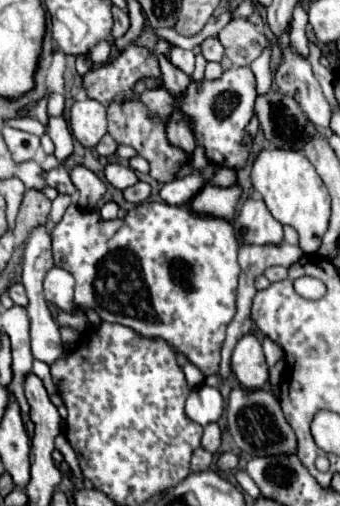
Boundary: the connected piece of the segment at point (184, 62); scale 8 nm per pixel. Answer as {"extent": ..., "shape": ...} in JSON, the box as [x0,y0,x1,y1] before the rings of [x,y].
{"extent":[167,46,195,76],"shape":[[[171,46],[167,58],[169,58],[169,62],[171,62],[175,68],[183,70],[183,72],[189,74],[189,76],[193,74],[193,68],[195,68],[195,54],[193,54],[191,50],[183,50],[183,48],[179,48],[179,46]]]}

